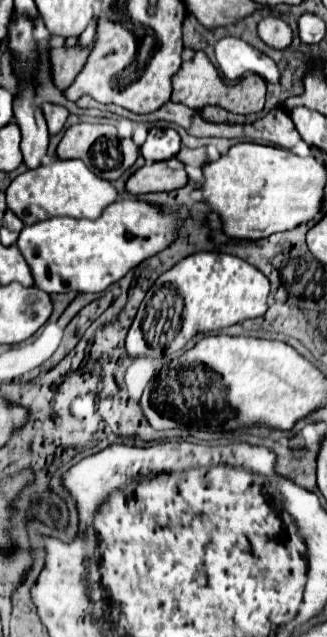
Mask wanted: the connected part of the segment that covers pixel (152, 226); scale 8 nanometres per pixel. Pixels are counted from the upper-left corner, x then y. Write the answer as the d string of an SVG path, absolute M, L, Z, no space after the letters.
M127 198L109 204L105 212L97 220L89 218L49 218L37 222L33 226L25 226L17 238L17 248L25 256L35 286L45 292L103 292L113 282L121 280L131 268L141 264L145 258L157 254L173 240L175 218L171 214L163 214L157 206L141 202L137 198Z

